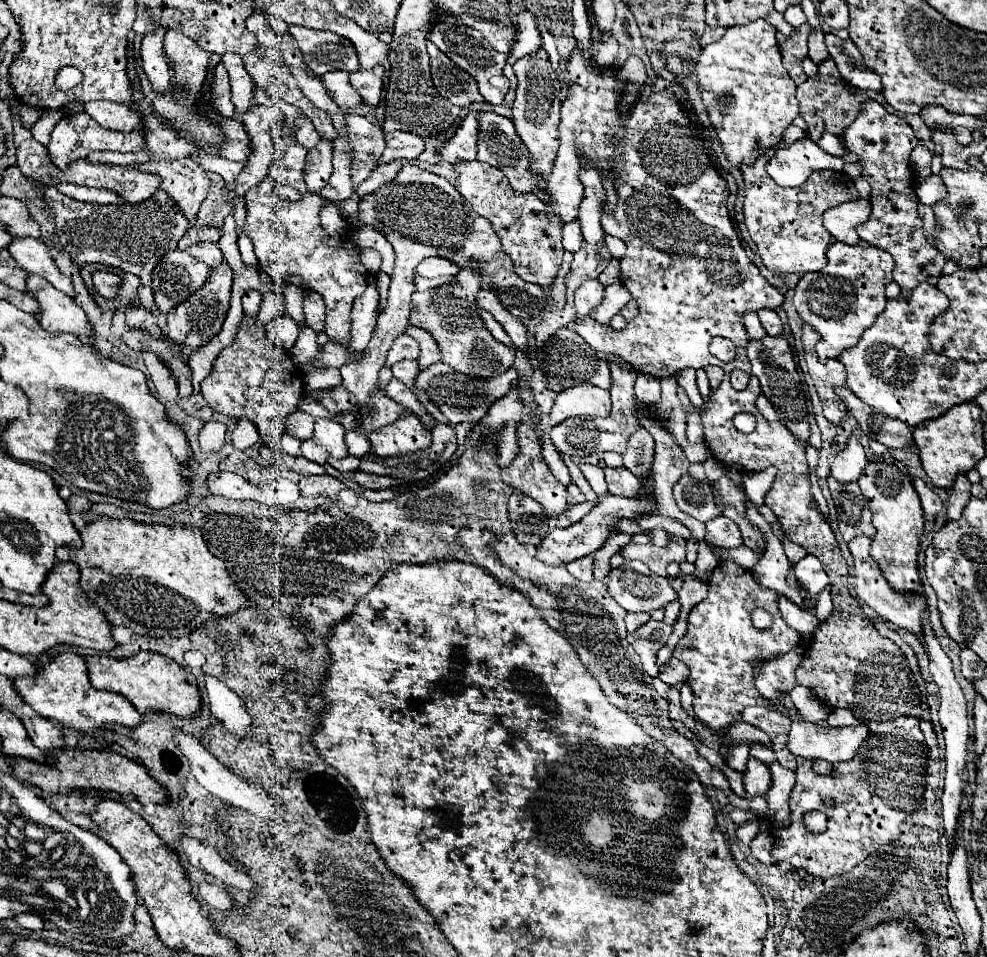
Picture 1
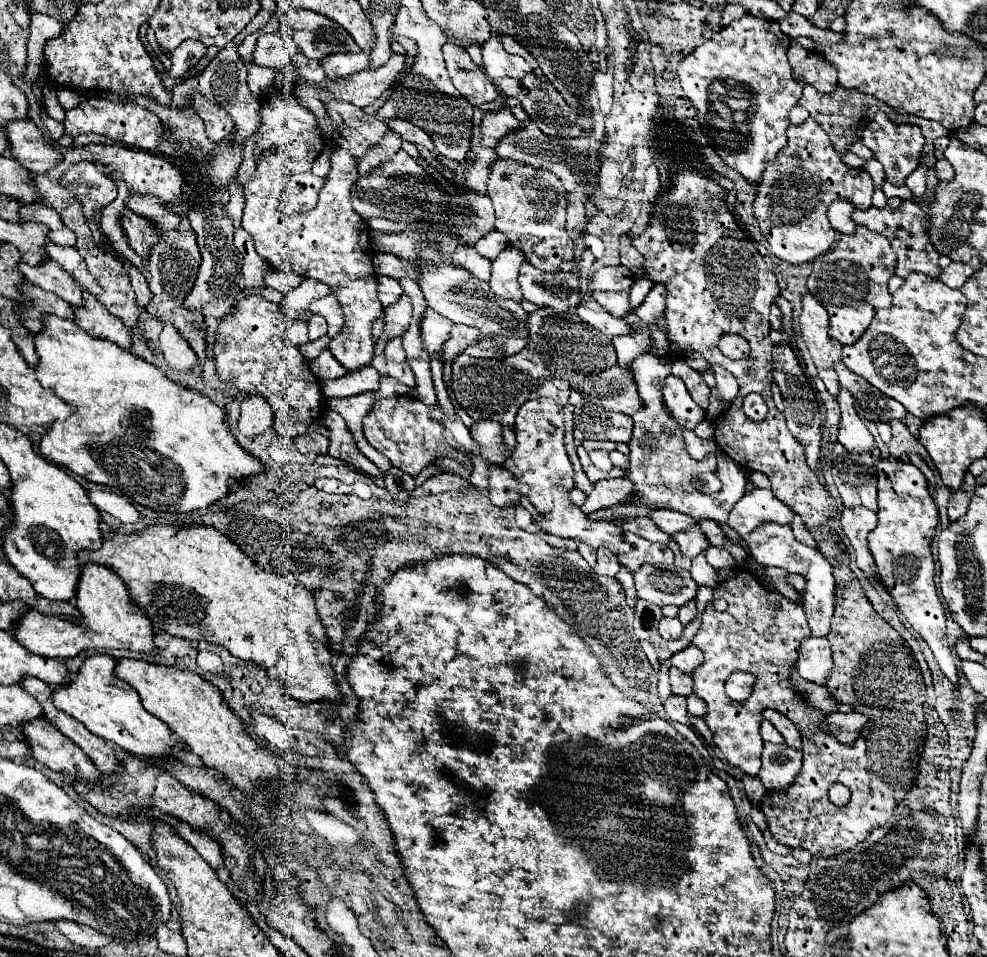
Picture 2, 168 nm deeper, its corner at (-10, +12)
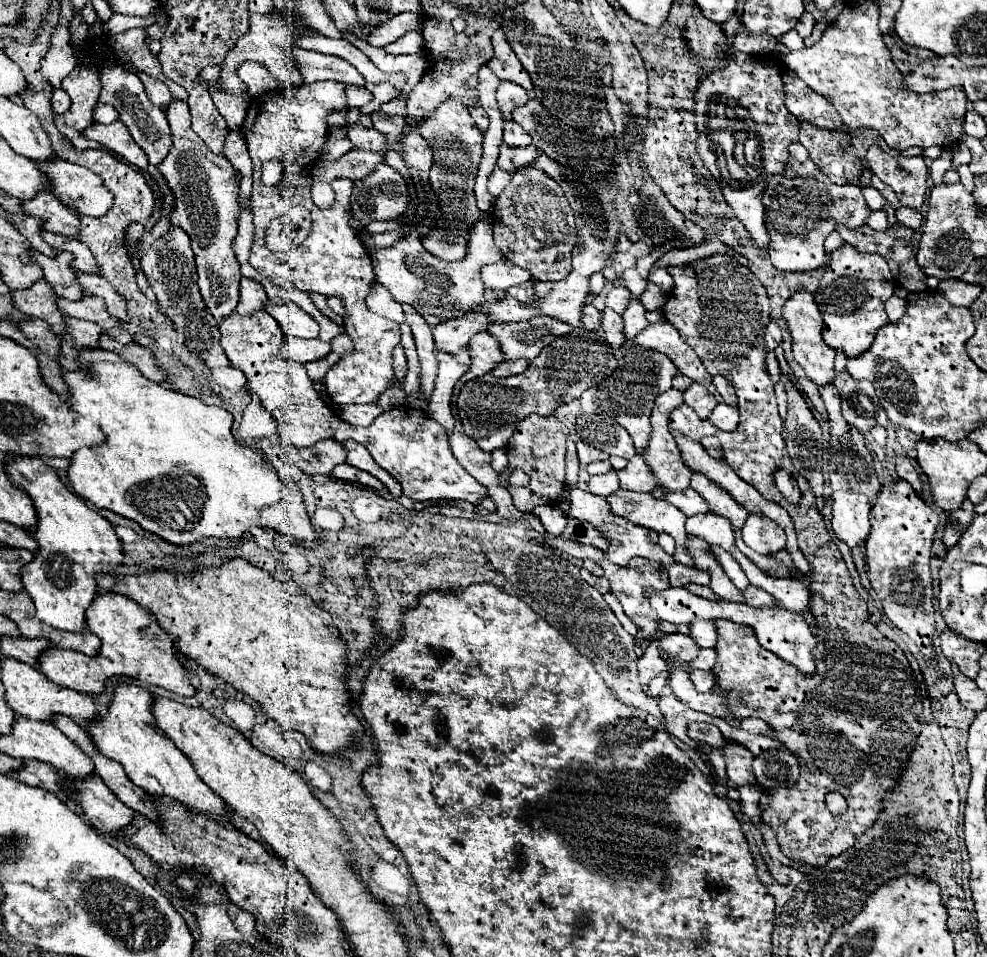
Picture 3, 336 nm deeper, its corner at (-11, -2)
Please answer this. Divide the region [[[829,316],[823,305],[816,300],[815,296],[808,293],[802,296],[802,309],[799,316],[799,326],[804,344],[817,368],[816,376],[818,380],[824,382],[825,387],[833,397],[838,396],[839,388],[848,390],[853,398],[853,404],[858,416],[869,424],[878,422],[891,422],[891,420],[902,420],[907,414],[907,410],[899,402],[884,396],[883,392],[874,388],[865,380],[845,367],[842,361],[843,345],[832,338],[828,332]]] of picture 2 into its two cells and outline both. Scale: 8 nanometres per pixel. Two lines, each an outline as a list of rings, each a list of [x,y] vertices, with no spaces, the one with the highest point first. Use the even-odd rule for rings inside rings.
[[[811,293],[803,295],[799,316],[801,335],[817,368],[818,380],[836,397],[840,384],[833,365],[842,361],[843,345],[829,335],[828,324],[829,316],[823,305]]]
[[[843,361],[833,365],[838,376],[840,387],[846,388],[853,398],[853,404],[858,416],[869,424],[902,420],[907,410],[899,402],[884,396],[883,392],[874,388],[865,380],[845,367]]]

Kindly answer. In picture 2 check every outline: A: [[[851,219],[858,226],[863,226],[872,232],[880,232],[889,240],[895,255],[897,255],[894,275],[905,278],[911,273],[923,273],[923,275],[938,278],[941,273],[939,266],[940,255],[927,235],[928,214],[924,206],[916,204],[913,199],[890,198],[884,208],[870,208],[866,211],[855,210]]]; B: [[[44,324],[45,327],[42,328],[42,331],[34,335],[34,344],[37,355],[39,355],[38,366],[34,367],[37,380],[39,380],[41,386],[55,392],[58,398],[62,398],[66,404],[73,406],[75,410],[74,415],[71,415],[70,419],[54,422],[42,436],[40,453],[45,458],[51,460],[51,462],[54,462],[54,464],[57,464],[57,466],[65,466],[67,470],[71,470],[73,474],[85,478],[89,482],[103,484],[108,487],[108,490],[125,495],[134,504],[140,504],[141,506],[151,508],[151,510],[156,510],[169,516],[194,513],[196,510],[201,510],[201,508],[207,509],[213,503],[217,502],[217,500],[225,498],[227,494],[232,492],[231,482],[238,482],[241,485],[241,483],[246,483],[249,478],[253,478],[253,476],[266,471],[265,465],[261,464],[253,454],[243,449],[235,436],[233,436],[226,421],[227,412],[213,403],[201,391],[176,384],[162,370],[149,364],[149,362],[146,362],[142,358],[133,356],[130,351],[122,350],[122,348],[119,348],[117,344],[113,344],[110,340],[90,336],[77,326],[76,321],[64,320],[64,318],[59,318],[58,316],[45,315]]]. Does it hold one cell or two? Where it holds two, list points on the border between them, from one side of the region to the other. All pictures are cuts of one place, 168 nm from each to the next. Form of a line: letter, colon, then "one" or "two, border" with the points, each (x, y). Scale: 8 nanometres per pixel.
A: one
B: one

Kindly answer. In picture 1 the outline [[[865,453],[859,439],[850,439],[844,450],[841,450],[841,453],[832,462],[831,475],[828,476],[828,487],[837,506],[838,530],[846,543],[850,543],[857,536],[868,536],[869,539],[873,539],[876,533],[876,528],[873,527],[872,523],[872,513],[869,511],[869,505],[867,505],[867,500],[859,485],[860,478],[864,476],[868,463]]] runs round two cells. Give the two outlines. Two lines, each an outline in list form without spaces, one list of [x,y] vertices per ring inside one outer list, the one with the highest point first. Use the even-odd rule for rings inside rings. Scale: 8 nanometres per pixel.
[[[859,439],[849,440],[844,450],[841,450],[834,462],[832,462],[830,474],[841,484],[859,482],[864,476],[868,459]]]
[[[829,475],[828,487],[837,506],[838,530],[845,542],[850,543],[857,536],[873,539],[876,528],[873,527],[872,513],[859,482],[841,484],[833,475]]]

